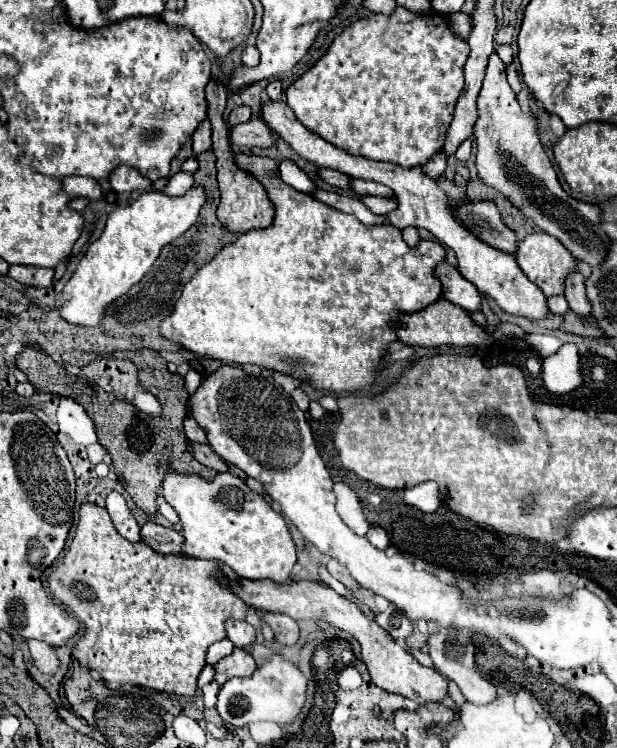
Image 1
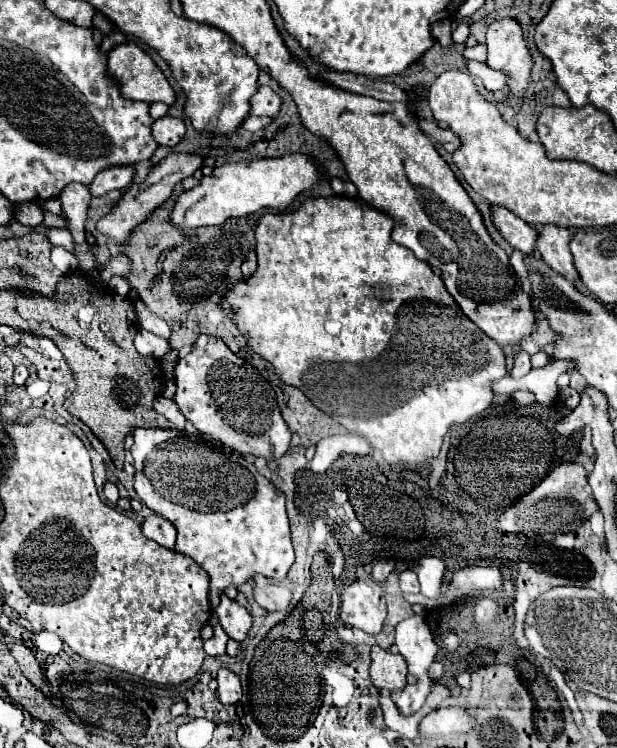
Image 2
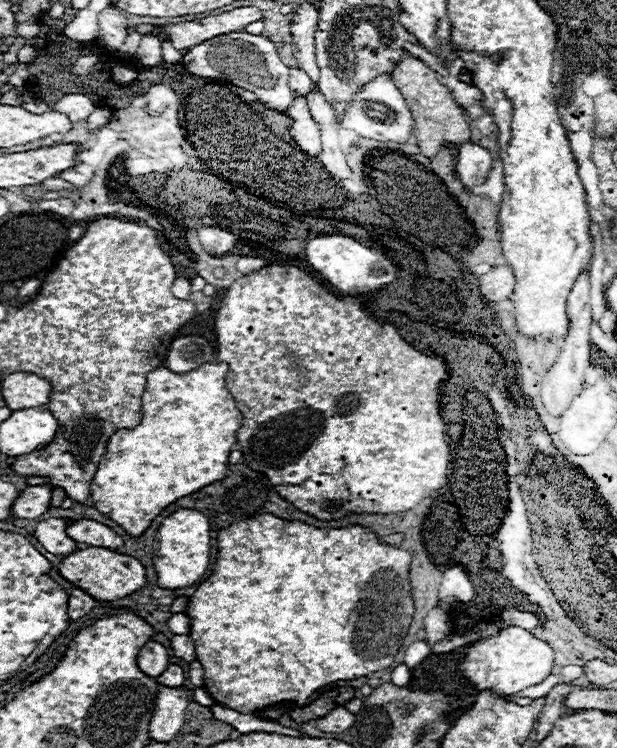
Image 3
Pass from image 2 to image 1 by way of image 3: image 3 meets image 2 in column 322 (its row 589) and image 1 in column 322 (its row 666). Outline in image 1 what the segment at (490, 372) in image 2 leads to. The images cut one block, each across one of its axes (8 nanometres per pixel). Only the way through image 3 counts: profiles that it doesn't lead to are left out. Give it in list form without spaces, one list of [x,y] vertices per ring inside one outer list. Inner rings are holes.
[[[236,154],[236,164],[242,170],[256,176],[264,184],[270,200],[276,206],[274,224],[264,228],[264,230],[252,230],[252,232],[242,234],[236,242],[222,248],[212,262],[202,266],[192,276],[192,280],[184,286],[184,292],[180,294],[176,304],[172,306],[172,312],[158,326],[160,336],[174,342],[174,344],[180,344],[182,348],[186,348],[186,350],[190,350],[190,352],[194,352],[196,356],[202,356],[202,358],[214,358],[214,360],[222,360],[222,362],[228,362],[228,364],[234,364],[234,362],[236,364],[260,364],[262,368],[268,368],[268,370],[274,370],[274,372],[284,372],[284,374],[296,376],[298,380],[306,378],[312,386],[324,388],[324,390],[330,390],[330,392],[336,392],[336,394],[354,392],[358,388],[370,386],[374,382],[380,366],[382,366],[382,356],[388,352],[388,344],[392,340],[396,340],[396,332],[394,332],[394,328],[390,328],[392,322],[396,320],[396,316],[400,312],[422,310],[422,308],[426,308],[428,304],[432,304],[440,298],[440,282],[438,282],[438,278],[434,276],[432,270],[434,270],[436,262],[440,262],[446,256],[444,248],[440,244],[428,242],[428,240],[422,240],[416,248],[408,248],[406,242],[402,240],[402,234],[400,234],[398,228],[394,228],[394,226],[364,226],[356,216],[344,214],[336,208],[330,208],[330,206],[318,202],[310,194],[302,194],[302,192],[294,190],[292,186],[288,186],[280,180],[278,170],[276,170],[278,164],[270,158]]]

